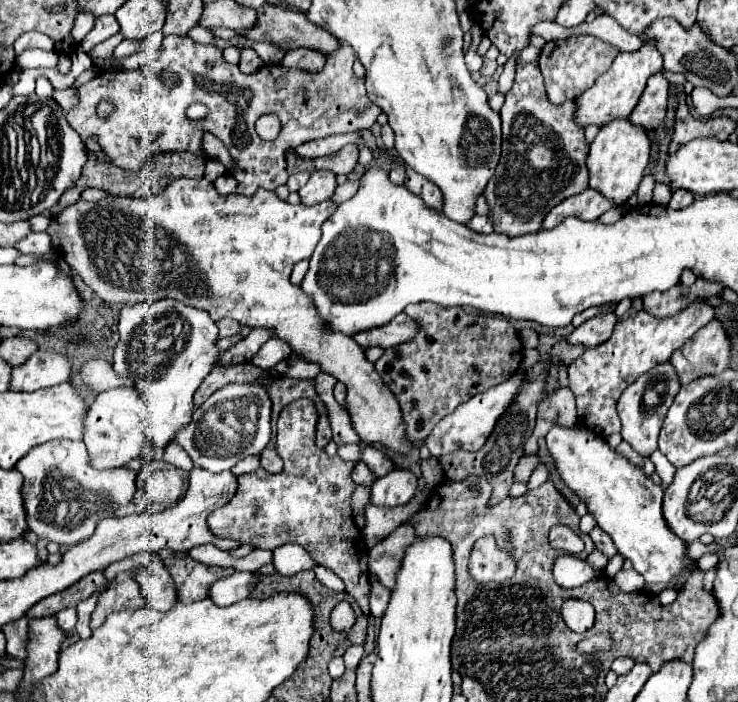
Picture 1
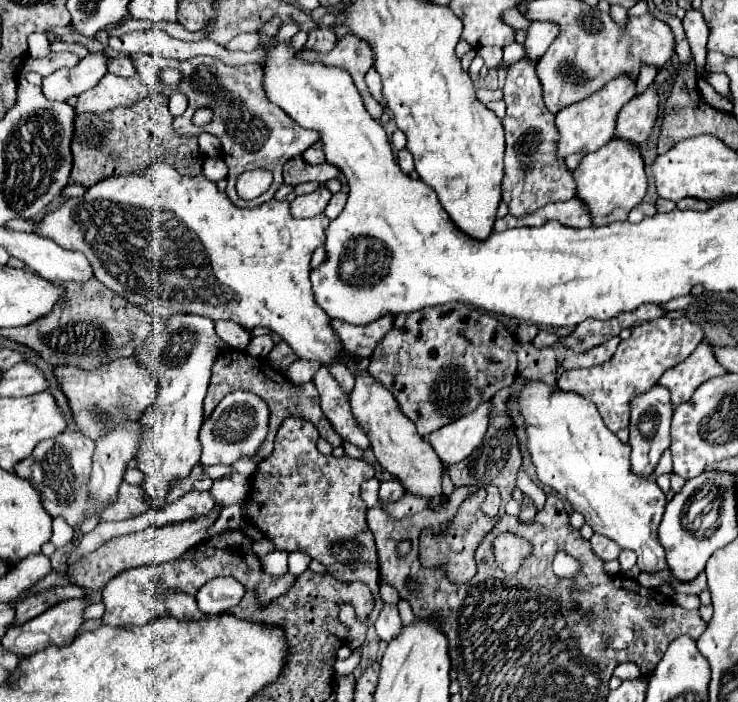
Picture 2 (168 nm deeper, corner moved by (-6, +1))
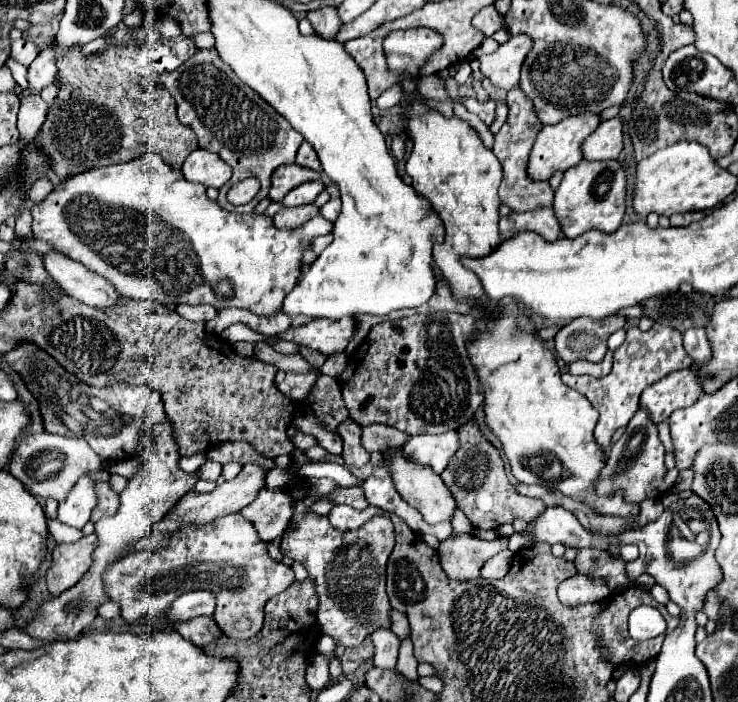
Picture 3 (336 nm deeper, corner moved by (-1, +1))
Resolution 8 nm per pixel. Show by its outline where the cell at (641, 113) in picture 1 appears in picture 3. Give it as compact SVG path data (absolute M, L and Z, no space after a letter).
M621 116L603 120L599 128L583 142L585 160L613 160L623 150L623 120Z

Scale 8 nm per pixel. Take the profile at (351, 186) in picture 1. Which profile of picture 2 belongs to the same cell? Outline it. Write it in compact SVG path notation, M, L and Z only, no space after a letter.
M338 192L338 194L334 194L334 196L330 198L324 214L326 214L330 220L334 220L334 218L344 210L344 204L346 204L346 194L344 194L344 192Z

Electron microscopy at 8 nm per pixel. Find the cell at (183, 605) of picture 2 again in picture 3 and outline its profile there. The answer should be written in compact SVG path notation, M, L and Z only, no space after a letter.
M199 616L199 618L191 618L187 622L177 622L175 624L175 630L189 642L193 642L195 646L207 646L209 642L213 642L221 630L219 626L215 624L213 618L207 618L207 616Z

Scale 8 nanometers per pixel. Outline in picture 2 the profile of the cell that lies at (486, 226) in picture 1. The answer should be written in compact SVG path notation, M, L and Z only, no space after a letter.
M572 198L572 200L566 200L566 202L546 204L544 208L536 210L528 216L522 216L522 218L516 218L516 216L510 216L510 214L504 216L504 218L498 218L496 224L494 224L494 230L502 232L502 230L508 230L508 228L516 228L516 226L542 226L550 220L566 224L568 228L588 228L588 226L592 226L592 218L582 208L582 202Z

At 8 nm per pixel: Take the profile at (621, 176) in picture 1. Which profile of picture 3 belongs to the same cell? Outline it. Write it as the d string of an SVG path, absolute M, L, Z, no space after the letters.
M581 160L577 166L569 168L563 174L563 180L555 190L553 208L567 238L581 236L591 228L615 232L621 226L627 208L625 166L619 160Z

